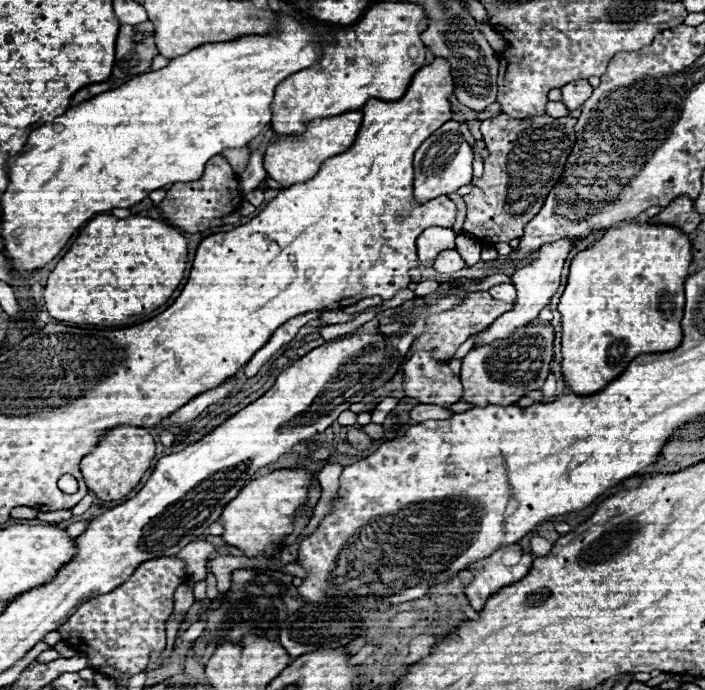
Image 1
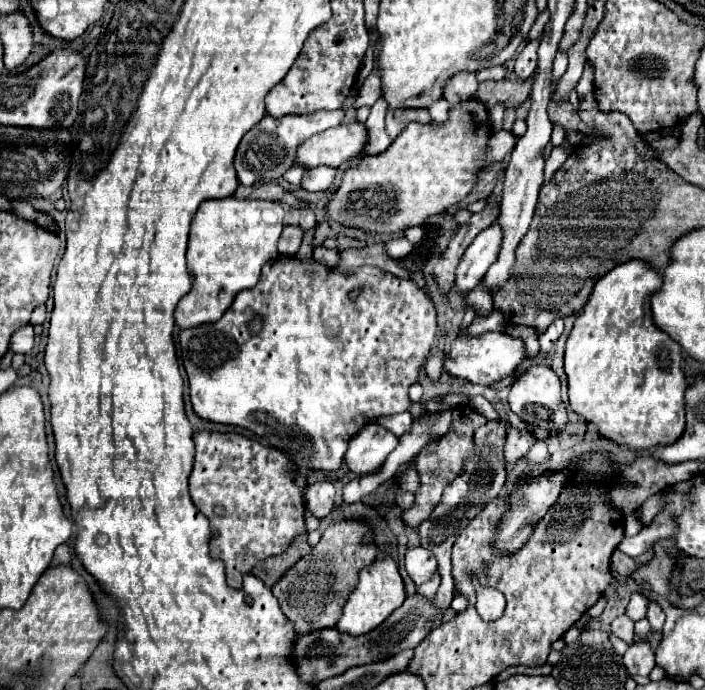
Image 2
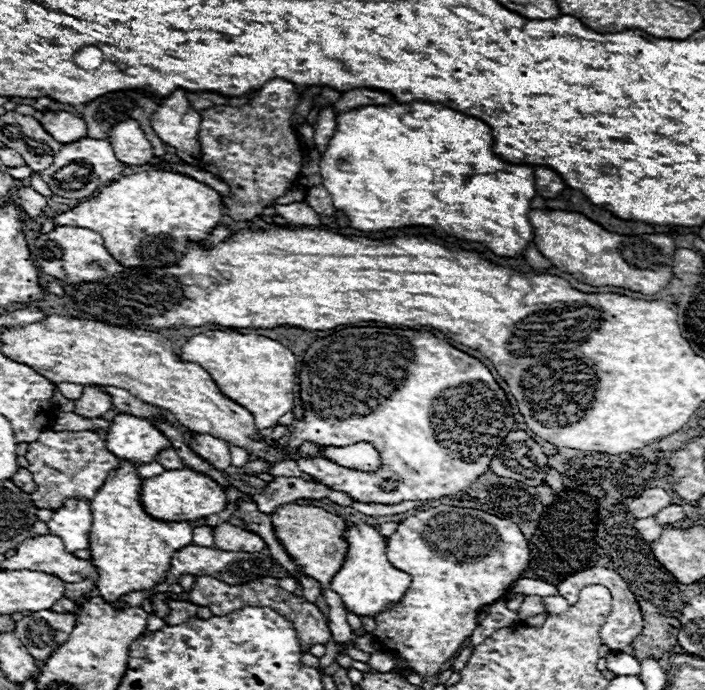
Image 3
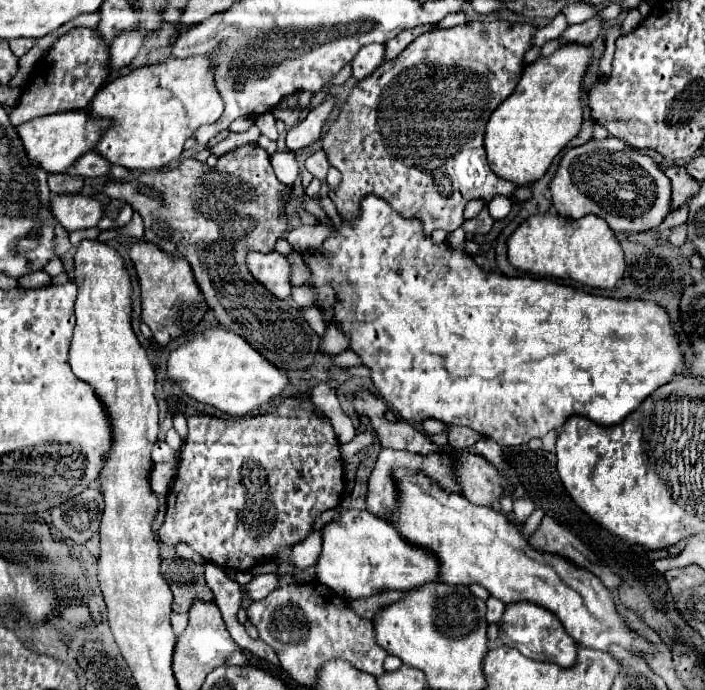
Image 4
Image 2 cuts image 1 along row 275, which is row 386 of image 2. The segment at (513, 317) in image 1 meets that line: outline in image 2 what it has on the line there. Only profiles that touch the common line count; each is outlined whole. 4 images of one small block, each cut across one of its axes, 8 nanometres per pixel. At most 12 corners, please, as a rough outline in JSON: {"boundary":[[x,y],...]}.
{"boundary":[[528,368],[512,384],[510,410],[556,432],[568,424],[560,378]]}

